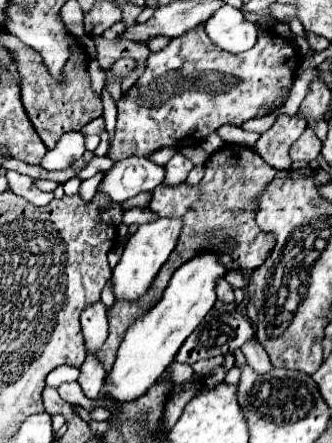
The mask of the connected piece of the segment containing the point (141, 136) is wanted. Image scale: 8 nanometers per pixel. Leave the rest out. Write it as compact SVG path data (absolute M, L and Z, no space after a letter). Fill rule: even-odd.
M200 23L196 29L190 29L188 33L172 39L160 53L150 53L146 61L146 71L140 75L140 79L132 85L132 89L120 97L116 103L118 107L118 121L114 139L110 141L108 157L112 161L120 161L124 157L150 157L154 151L162 147L188 147L198 145L200 139L214 133L218 127L230 123L230 125L242 125L248 119L262 117L274 99L288 97L288 89L292 89L294 83L294 71L300 57L290 47L286 39L282 39L274 31L260 29L258 43L240 55L224 53L222 49L216 49L216 45L210 41L210 37L204 33L204 23Z

